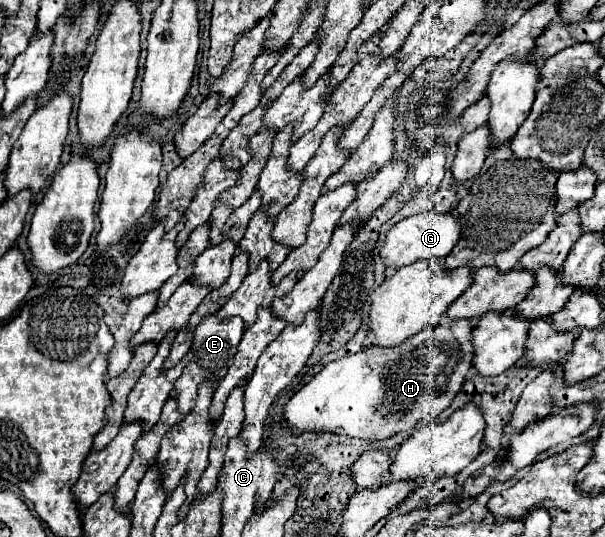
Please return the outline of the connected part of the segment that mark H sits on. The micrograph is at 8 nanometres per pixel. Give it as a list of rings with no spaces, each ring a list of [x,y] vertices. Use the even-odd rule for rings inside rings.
[[[454,319],[444,325],[432,325],[422,333],[410,337],[402,345],[396,347],[380,347],[370,345],[354,355],[346,355],[342,359],[330,361],[324,365],[320,373],[316,373],[310,383],[306,383],[288,403],[282,415],[282,421],[292,433],[300,431],[334,431],[344,433],[348,437],[372,439],[380,441],[392,437],[394,433],[408,431],[418,421],[436,421],[438,415],[450,405],[452,397],[458,393],[460,385],[466,379],[468,369],[474,359],[472,345],[472,321],[470,319]]]

